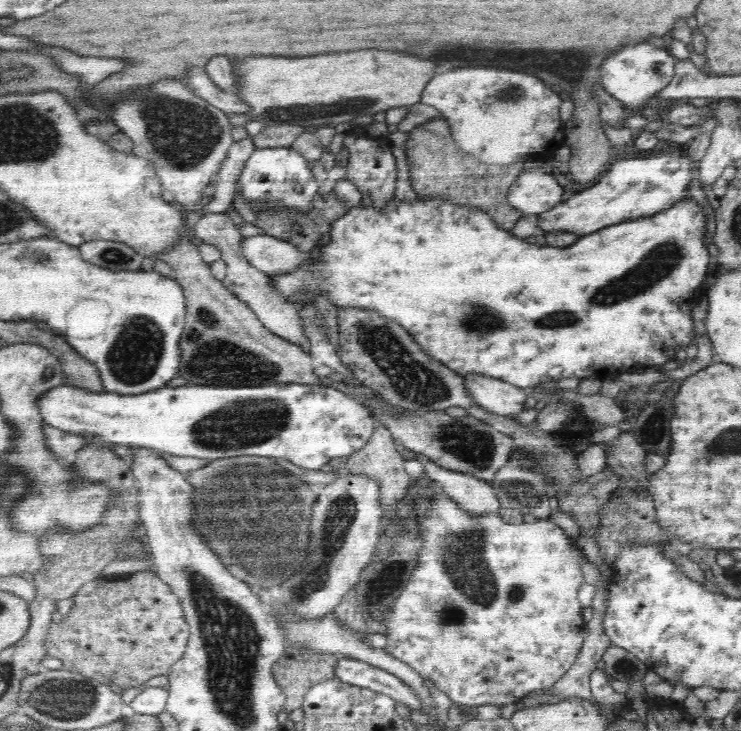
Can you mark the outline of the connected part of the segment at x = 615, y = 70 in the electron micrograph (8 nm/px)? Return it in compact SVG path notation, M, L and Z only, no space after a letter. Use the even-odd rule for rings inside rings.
M648 42L624 46L602 62L600 83L610 97L622 103L624 109L643 111L650 99L656 97L660 90L664 90L666 84L670 84L677 61L678 59L672 56L668 48L657 48Z

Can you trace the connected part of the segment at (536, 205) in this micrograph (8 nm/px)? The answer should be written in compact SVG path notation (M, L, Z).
M544 167L523 170L508 191L508 202L524 214L542 214L562 202L564 187Z

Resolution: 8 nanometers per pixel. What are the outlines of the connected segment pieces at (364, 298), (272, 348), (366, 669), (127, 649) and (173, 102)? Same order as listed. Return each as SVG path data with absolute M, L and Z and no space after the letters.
M689 195L662 212L622 221L588 236L578 237L578 242L572 244L570 248L552 248L552 246L540 248L540 246L528 244L520 238L514 238L506 230L496 228L494 222L482 210L476 210L476 208L470 210L466 206L456 206L436 198L418 200L414 204L404 204L394 200L388 208L382 206L382 212L376 212L377 208L372 204L367 206L358 204L358 206L350 207L345 216L335 220L328 238L300 268L292 272L284 272L284 274L270 275L274 289L282 297L294 302L313 303L316 296L326 294L336 308L354 307L376 310L382 317L394 320L406 328L408 334L414 336L414 341L420 345L420 349L426 355L434 357L462 378L466 375L484 375L526 390L538 383L559 381L561 378L570 377L580 380L598 379L602 382L614 379L623 372L645 368L644 364L663 365L675 359L676 350L686 349L694 340L694 333L701 329L701 326L696 325L692 319L692 310L703 293L703 280L710 262L710 249L706 249L704 245L708 216L704 212L704 206L696 203Z
M191 238L181 239L170 250L156 254L158 259L173 268L172 276L180 283L186 302L185 326L180 338L182 366L179 372L186 382L230 382L230 386L262 386L268 382L320 383L320 377L314 375L315 366L308 351L270 332L245 302L234 296L222 281L216 280Z
M342 658L334 668L336 678L346 684L368 688L374 692L385 694L406 708L423 712L422 699L401 678L387 670L361 662L360 660Z
M138 571L135 574L116 574L112 576L104 576L100 580L92 580L92 582L85 583L80 590L74 594L74 609L64 618L56 618L56 622L48 628L47 638L44 640L47 655L62 661L64 668L69 671L76 671L84 675L86 678L94 679L102 684L109 685L111 683L117 684L125 688L140 686L142 683L149 681L153 676L166 675L170 667L184 655L189 638L189 628L184 619L184 610L182 610L182 603L178 601L178 597L172 594L170 587L162 582L162 579L152 571Z
M164 80L154 84L152 88L142 88L136 94L130 94L130 98L122 102L122 108L120 104L116 106L111 121L122 133L130 137L134 143L133 154L148 160L155 167L162 188L172 192L175 204L192 212L203 210L206 204L202 202L201 192L205 186L212 183L212 178L227 156L228 148L234 144L233 126L226 113L193 94L178 80Z

